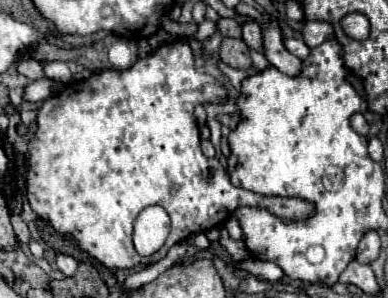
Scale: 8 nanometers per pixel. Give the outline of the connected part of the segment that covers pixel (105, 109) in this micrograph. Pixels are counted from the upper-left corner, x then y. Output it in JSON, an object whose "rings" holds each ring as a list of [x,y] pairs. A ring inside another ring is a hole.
{"rings":[[[176,40],[176,42],[170,42],[170,44],[164,44],[160,46],[158,50],[154,50],[152,54],[148,54],[146,58],[140,58],[132,68],[128,70],[102,70],[102,72],[94,72],[88,80],[72,80],[68,82],[58,94],[50,96],[48,100],[44,100],[44,104],[40,106],[38,110],[38,130],[34,134],[34,138],[28,142],[28,180],[26,180],[26,196],[28,196],[28,202],[30,202],[30,208],[42,218],[46,220],[56,232],[60,232],[64,238],[68,240],[74,240],[78,244],[78,248],[82,248],[84,252],[88,252],[92,258],[96,258],[100,264],[104,264],[106,268],[110,270],[130,270],[130,268],[140,268],[140,266],[150,266],[150,264],[156,264],[158,260],[162,260],[166,256],[166,252],[176,244],[176,242],[182,242],[186,238],[190,238],[192,234],[196,232],[206,232],[210,228],[216,228],[220,226],[222,222],[226,222],[230,218],[230,214],[240,208],[240,206],[262,206],[262,208],[268,208],[270,212],[274,212],[276,216],[280,216],[282,220],[294,220],[294,218],[304,218],[308,214],[312,214],[314,206],[310,202],[304,202],[304,200],[296,200],[296,198],[264,198],[264,196],[258,196],[254,192],[248,192],[244,188],[236,188],[232,186],[230,178],[228,178],[228,172],[224,170],[224,166],[216,160],[216,158],[206,158],[200,150],[200,130],[196,126],[196,120],[194,120],[194,108],[198,104],[224,104],[230,100],[230,94],[228,94],[228,88],[224,84],[220,84],[214,76],[210,74],[200,74],[196,72],[194,68],[194,52],[190,48],[190,44],[186,40]],[[212,170],[212,180],[210,182],[204,182],[204,174]],[[152,204],[162,204],[162,208],[170,214],[172,218],[172,230],[170,230],[170,236],[168,236],[168,242],[162,246],[162,250],[158,252],[158,256],[138,256],[138,252],[134,250],[134,244],[132,244],[132,224],[138,216],[138,212],[146,206],[152,206]]]}

